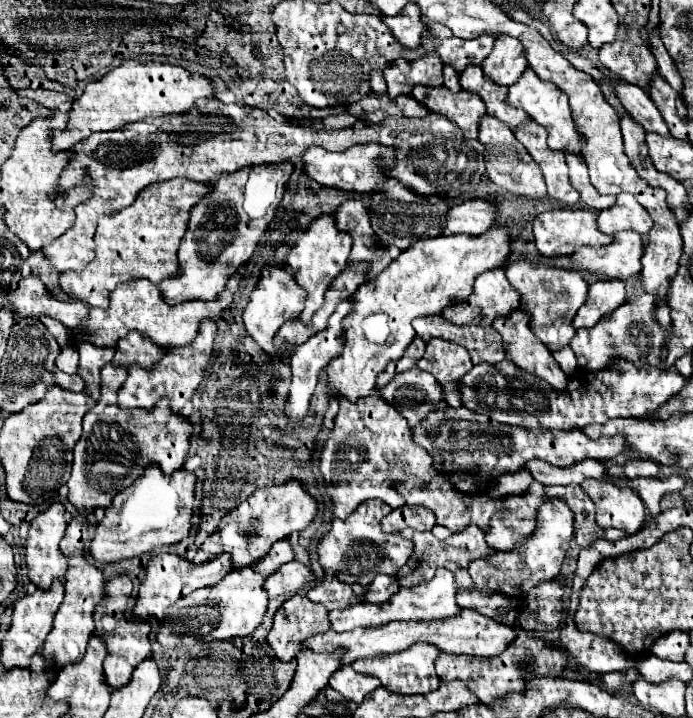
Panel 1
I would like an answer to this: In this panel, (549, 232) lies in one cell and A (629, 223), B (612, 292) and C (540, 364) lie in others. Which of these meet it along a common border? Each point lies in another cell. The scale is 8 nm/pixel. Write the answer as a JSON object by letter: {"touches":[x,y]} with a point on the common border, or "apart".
{"A":{"touches":[598,228]},"B":"apart","C":"apart"}

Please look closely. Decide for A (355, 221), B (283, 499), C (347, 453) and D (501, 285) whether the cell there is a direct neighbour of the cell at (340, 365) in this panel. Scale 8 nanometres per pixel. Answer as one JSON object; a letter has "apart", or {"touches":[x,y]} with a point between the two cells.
{"A":{"touches":[379,273]},"B":"apart","C":{"touches":[359,398]},"D":{"touches":[472,287]}}

